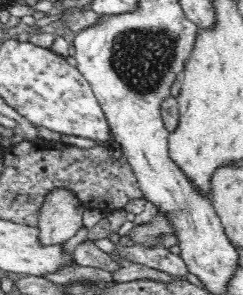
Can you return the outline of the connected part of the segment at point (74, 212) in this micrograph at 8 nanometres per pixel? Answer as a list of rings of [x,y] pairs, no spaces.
[[[56,186],[46,192],[38,212],[39,239],[43,244],[63,244],[82,228],[86,206],[69,188]]]

